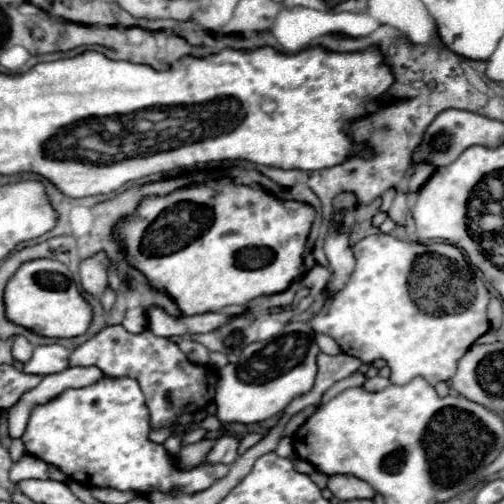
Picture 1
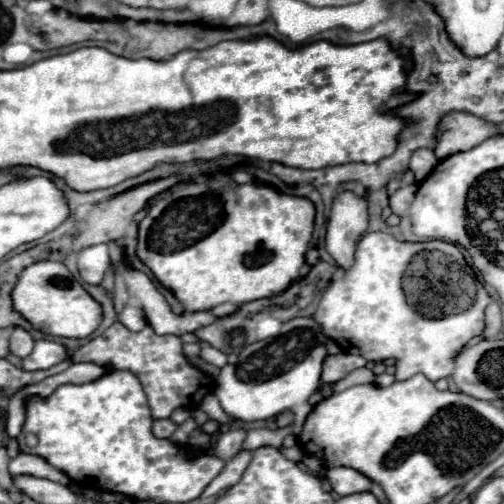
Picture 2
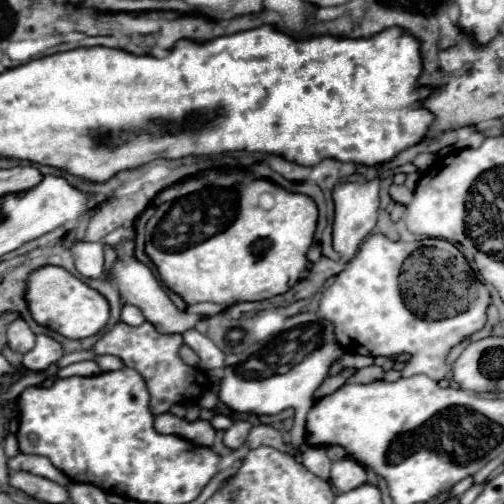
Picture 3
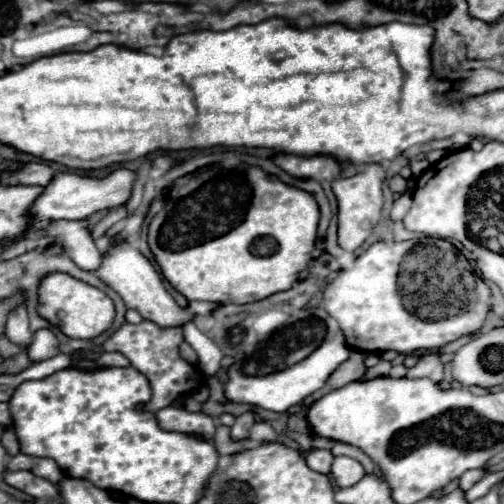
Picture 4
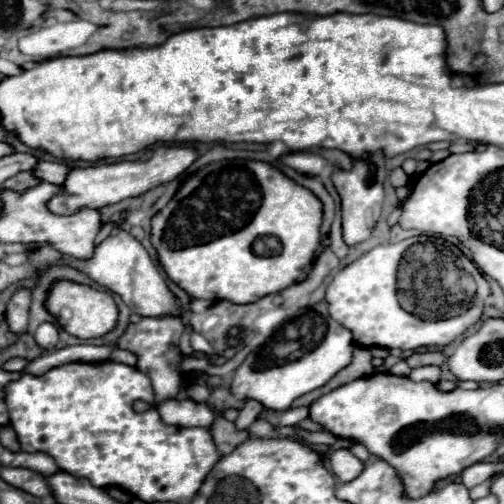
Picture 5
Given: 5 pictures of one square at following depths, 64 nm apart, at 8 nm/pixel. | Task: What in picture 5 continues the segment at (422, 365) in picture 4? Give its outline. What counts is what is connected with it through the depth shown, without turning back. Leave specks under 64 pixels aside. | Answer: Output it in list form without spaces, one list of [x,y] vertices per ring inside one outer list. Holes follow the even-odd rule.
[[[422,366],[422,368],[416,368],[410,372],[410,378],[414,382],[422,382],[422,380],[428,380],[432,384],[436,384],[440,380],[440,368],[438,366]]]

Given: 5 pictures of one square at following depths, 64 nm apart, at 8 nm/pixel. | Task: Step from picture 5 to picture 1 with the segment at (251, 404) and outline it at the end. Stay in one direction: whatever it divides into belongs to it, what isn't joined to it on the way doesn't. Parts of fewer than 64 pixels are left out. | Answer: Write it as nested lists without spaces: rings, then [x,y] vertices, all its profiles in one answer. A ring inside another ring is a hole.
[[[220,436],[214,448],[210,450],[206,462],[222,462],[222,464],[234,462],[238,456],[238,444],[240,440],[236,436]]]

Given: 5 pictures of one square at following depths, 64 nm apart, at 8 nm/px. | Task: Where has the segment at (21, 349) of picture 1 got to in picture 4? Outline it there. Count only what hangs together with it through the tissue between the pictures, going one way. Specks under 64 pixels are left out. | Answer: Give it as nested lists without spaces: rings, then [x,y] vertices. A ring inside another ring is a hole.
[[[18,304],[18,308],[14,308],[10,314],[8,314],[8,322],[6,322],[6,336],[20,344],[20,346],[28,346],[30,338],[32,338],[32,332],[28,328],[28,312],[26,312],[26,306],[24,304]]]

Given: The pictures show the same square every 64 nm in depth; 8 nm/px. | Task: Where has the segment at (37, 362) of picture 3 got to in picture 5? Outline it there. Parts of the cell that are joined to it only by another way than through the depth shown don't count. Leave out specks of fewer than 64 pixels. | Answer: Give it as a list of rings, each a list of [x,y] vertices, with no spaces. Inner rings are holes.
[[[44,322],[38,326],[38,330],[34,332],[34,338],[36,338],[36,344],[44,350],[54,350],[56,342],[58,342],[58,328],[56,324],[50,324],[50,322]]]

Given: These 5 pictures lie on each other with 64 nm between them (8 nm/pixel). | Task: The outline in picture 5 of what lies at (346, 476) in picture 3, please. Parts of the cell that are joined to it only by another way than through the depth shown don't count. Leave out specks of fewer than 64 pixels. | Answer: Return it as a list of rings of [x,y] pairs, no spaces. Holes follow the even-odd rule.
[[[348,448],[334,450],[330,456],[330,464],[332,464],[332,472],[336,474],[338,482],[354,480],[364,470],[364,464]]]

